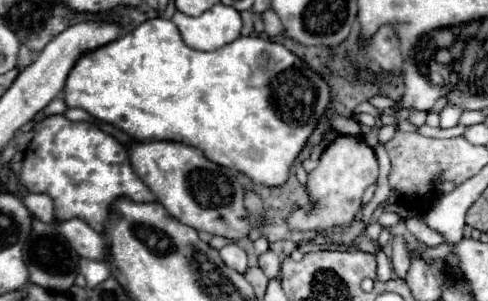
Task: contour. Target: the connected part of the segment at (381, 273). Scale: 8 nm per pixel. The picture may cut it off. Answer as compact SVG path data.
M378 251L376 257L378 257L378 279L380 279L382 283L384 283L384 281L390 281L390 279L394 277L390 259L384 255L384 251Z

